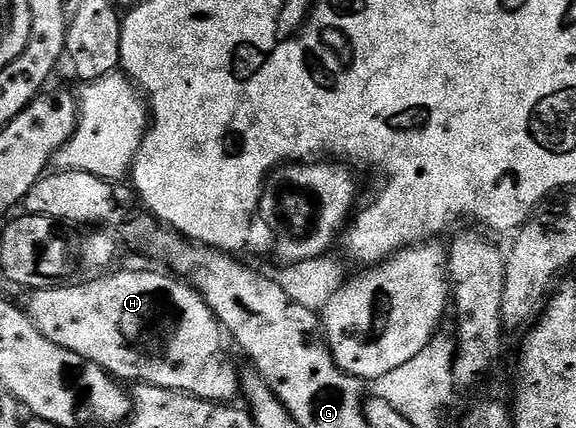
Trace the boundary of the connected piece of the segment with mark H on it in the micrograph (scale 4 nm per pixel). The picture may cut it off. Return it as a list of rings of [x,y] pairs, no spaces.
[[[121,270],[118,274],[114,272],[104,273],[97,276],[94,282],[81,282],[78,286],[69,286],[70,284],[58,284],[56,286],[48,286],[42,290],[30,290],[24,296],[23,309],[28,314],[29,319],[35,324],[35,328],[39,328],[39,332],[43,332],[43,336],[47,336],[47,340],[51,340],[51,344],[59,344],[59,348],[67,348],[67,352],[75,352],[75,356],[83,356],[83,360],[87,360],[91,364],[95,364],[99,368],[103,368],[114,378],[122,383],[144,384],[147,386],[158,386],[164,390],[178,390],[181,394],[193,394],[197,398],[202,398],[208,402],[220,402],[222,404],[233,404],[238,400],[237,390],[239,394],[239,374],[237,378],[237,370],[229,363],[229,358],[225,355],[225,346],[221,343],[223,339],[223,327],[217,321],[217,317],[211,312],[211,308],[207,308],[205,298],[202,294],[193,289],[188,281],[182,280],[172,273],[164,272],[160,274],[157,270]]]

